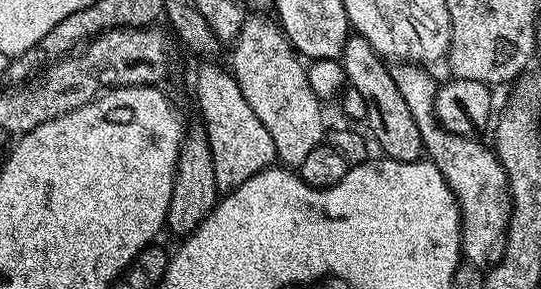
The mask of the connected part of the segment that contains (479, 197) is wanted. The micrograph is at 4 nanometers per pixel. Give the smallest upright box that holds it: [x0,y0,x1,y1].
[391,63,512,269]

